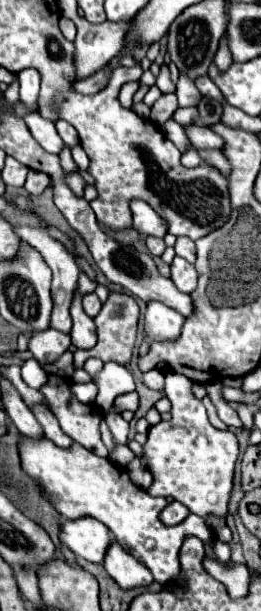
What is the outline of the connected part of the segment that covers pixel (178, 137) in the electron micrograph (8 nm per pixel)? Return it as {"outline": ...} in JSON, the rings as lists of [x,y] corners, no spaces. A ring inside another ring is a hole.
{"outline":[[[169,120],[169,122],[165,122],[163,126],[161,126],[161,132],[179,148],[179,152],[183,154],[183,152],[187,152],[189,148],[191,148],[191,144],[189,144],[189,138],[187,138],[187,134],[185,134],[185,130],[183,130],[183,126],[181,124],[177,124],[175,120]]]}

